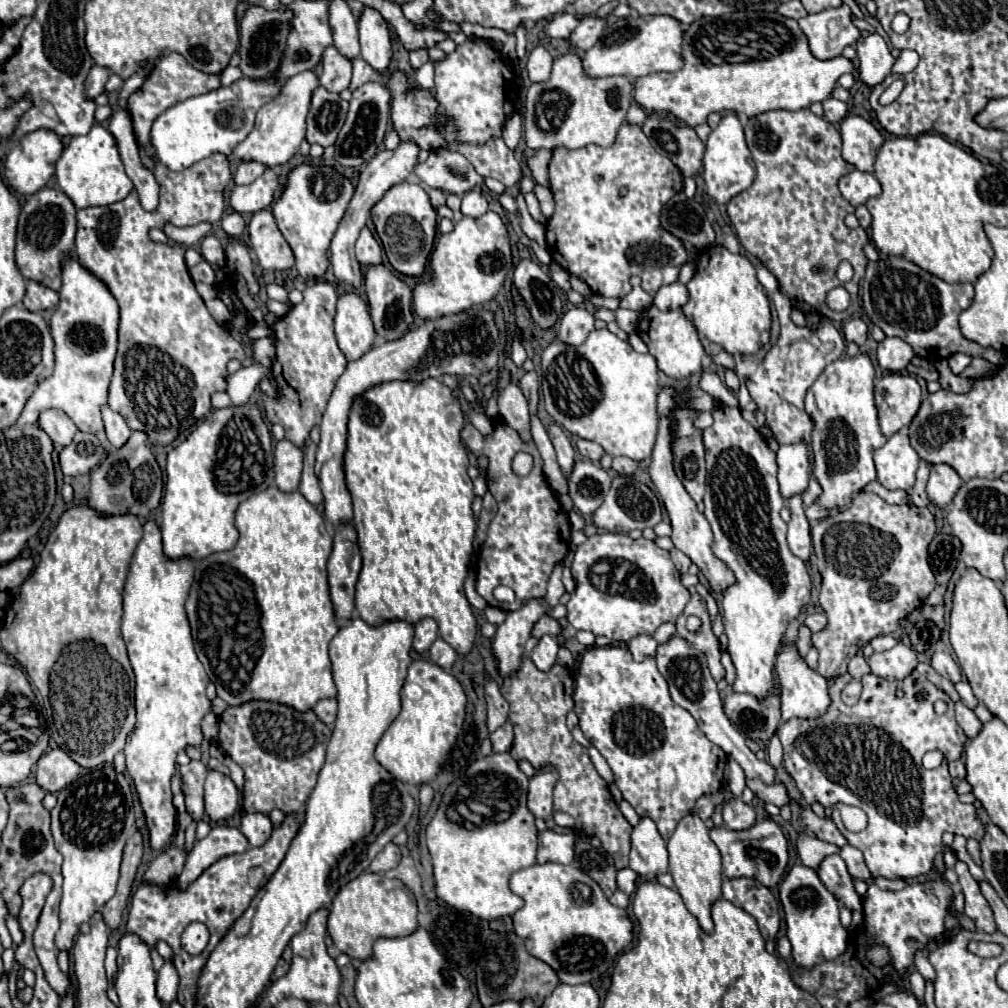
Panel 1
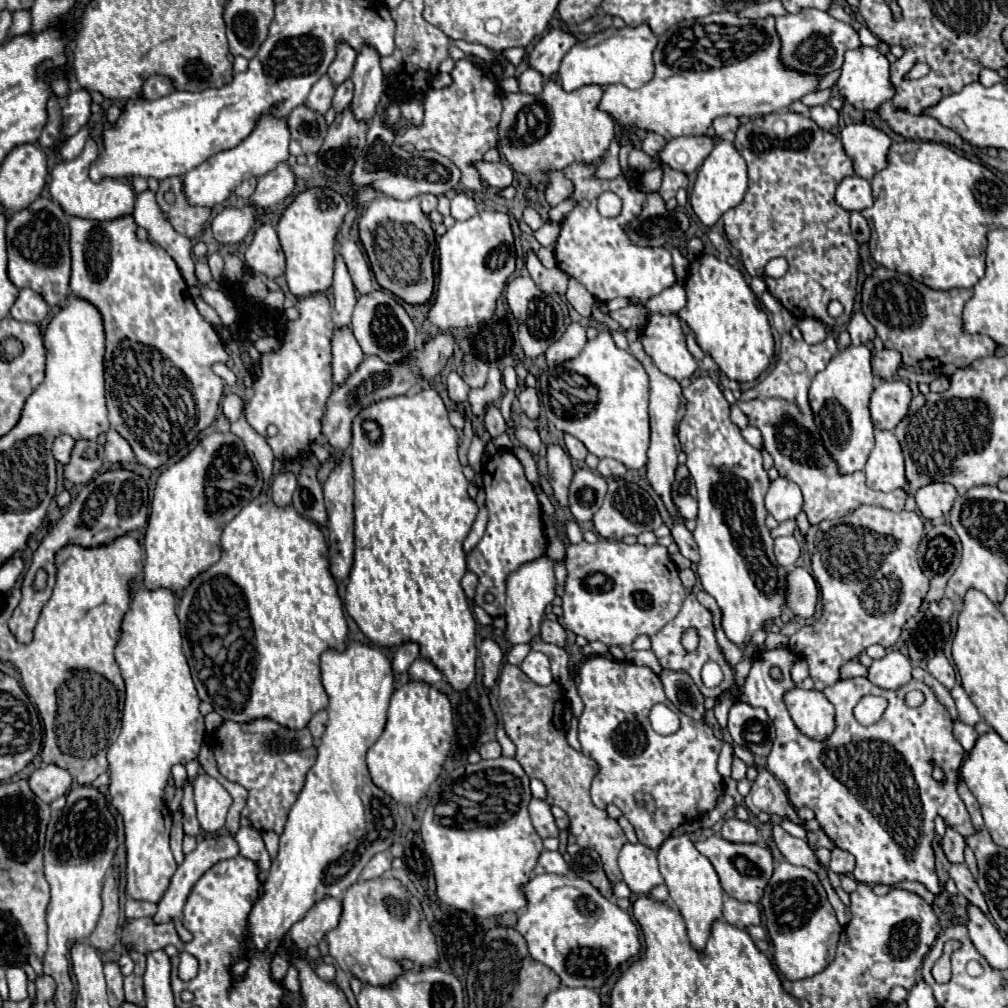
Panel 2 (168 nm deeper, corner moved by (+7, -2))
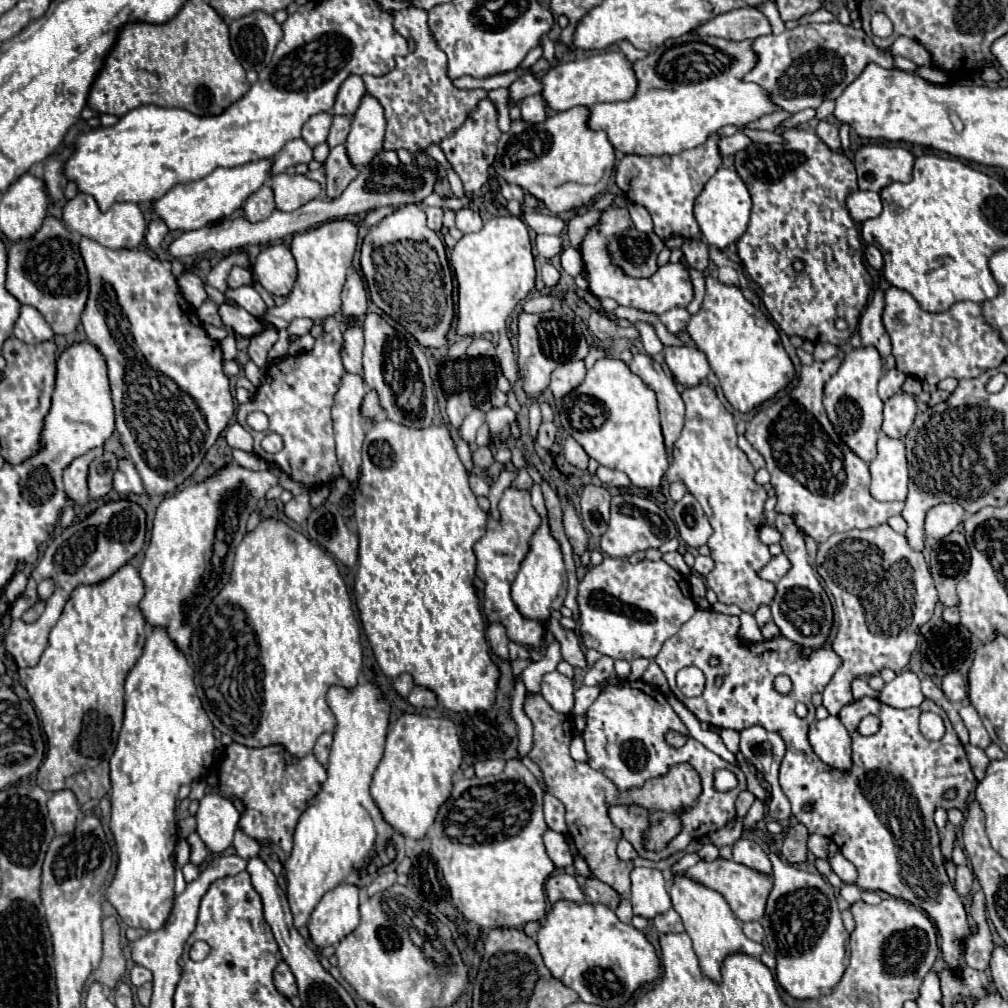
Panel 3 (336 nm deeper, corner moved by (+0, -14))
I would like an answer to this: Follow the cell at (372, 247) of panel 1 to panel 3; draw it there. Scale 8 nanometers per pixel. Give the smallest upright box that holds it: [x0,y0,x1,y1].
[343,271,369,319]

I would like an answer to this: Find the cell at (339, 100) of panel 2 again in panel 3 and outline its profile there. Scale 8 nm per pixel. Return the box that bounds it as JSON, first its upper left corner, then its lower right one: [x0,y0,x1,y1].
[327,115,351,147]

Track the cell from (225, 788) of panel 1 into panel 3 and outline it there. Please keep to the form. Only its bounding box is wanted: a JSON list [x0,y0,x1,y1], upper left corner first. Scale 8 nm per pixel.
[195,793,241,853]

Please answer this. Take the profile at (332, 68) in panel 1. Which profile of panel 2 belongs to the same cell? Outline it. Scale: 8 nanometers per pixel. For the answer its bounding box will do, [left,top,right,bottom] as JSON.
[306,75,334,115]

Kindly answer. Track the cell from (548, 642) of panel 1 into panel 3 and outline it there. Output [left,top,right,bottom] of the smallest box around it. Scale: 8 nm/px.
[541,671,573,713]

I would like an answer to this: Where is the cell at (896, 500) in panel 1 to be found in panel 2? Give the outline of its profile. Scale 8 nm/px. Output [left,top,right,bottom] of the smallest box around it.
[738,333,906,525]

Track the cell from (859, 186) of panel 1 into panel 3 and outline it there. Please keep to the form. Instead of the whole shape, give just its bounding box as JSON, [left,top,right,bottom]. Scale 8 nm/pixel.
[847,191,881,223]

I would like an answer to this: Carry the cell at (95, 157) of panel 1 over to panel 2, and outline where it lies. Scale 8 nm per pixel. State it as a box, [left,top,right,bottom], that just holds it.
[50,139,136,221]

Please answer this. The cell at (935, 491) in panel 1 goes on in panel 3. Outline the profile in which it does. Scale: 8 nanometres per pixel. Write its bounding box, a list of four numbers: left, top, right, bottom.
[925,503,965,539]

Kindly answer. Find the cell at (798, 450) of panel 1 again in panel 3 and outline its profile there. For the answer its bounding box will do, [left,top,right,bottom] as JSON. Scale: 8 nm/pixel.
[771,513,833,653]

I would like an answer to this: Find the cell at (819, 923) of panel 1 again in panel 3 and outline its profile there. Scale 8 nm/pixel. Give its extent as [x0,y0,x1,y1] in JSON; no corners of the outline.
[761,855,849,999]

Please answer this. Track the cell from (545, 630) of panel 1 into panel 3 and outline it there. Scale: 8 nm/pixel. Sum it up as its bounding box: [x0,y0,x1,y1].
[555,627,587,667]

